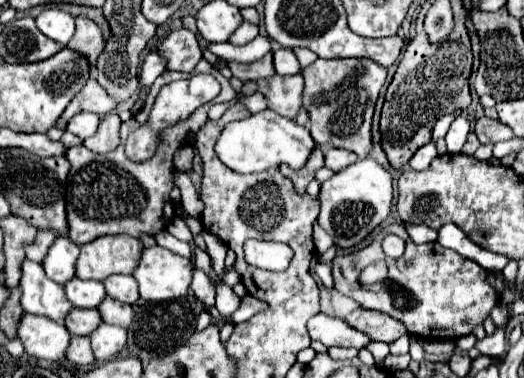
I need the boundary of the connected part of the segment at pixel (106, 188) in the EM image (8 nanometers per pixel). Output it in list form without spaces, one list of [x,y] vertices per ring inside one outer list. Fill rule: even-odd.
[[[202,58],[190,74],[164,70],[164,74],[160,74],[156,78],[140,114],[132,116],[128,122],[122,124],[122,128],[120,128],[120,138],[122,140],[120,140],[120,146],[114,152],[94,154],[84,146],[68,148],[66,154],[64,154],[70,162],[70,174],[68,174],[68,184],[66,184],[68,238],[72,242],[76,242],[78,246],[82,246],[82,244],[92,242],[94,238],[100,238],[100,236],[106,236],[106,234],[128,234],[128,236],[138,238],[140,232],[156,234],[156,232],[164,230],[168,226],[168,222],[172,220],[172,216],[174,216],[174,204],[170,202],[170,190],[174,188],[174,184],[172,184],[174,152],[188,142],[190,132],[200,130],[200,126],[206,122],[206,114],[208,114],[212,104],[230,102],[230,100],[234,100],[234,96],[236,96],[236,90],[232,88],[232,84],[212,64],[208,64]],[[198,73],[210,73],[215,76],[218,82],[221,82],[220,94],[210,103],[198,108],[188,119],[169,127],[168,130],[164,130],[162,132],[162,144],[156,148],[152,158],[148,158],[146,162],[132,162],[124,154],[124,142],[126,142],[128,134],[132,134],[134,130],[144,126],[144,122],[148,122],[150,110],[152,110],[152,104],[154,104],[154,96],[160,92],[160,88],[166,82],[180,80],[180,78],[190,78],[190,76]],[[162,218],[164,218],[164,226],[162,226]]]

